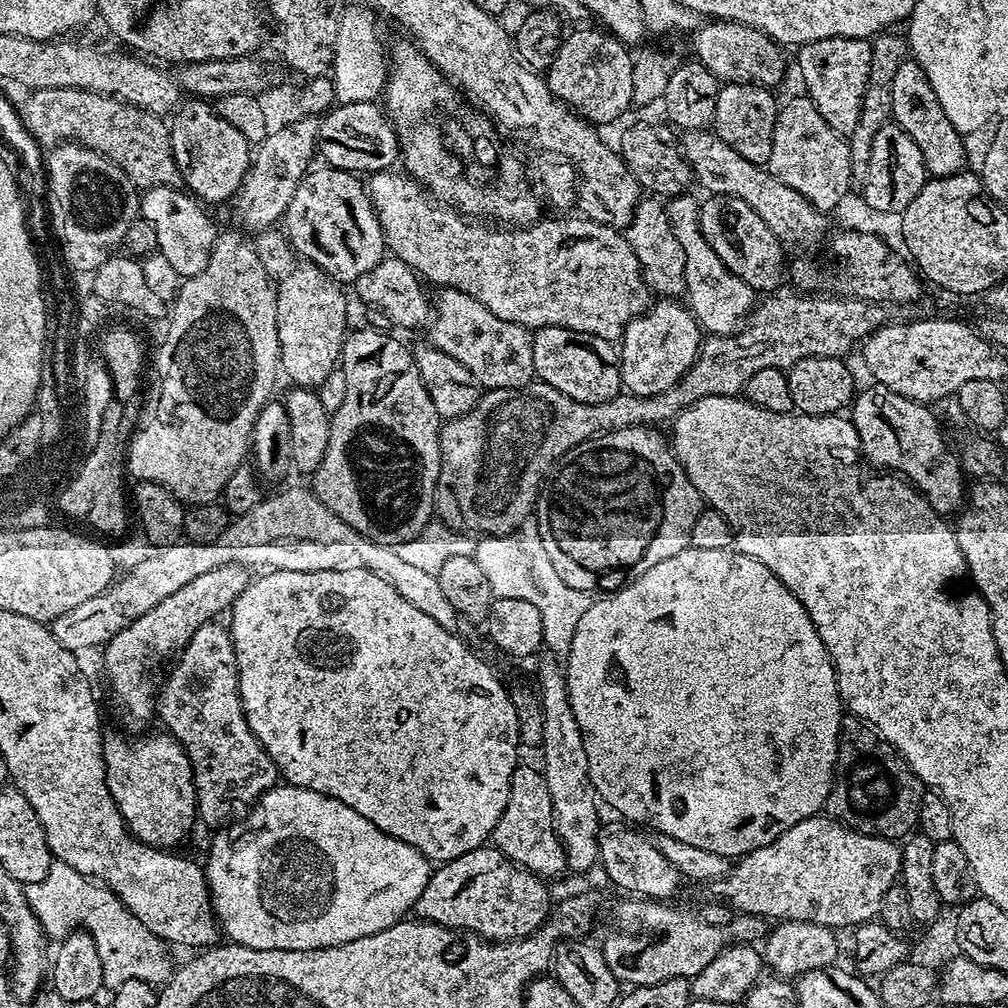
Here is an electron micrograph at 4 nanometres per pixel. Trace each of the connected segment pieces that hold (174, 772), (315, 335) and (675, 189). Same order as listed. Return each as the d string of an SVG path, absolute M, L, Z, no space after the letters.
M123 731L108 732L104 738L104 769L106 770L106 782L114 802L124 819L124 825L128 831L144 844L151 848L172 850L188 836L192 823L197 823L196 810L196 783L192 777L192 763L184 752L184 747L178 743L171 734L164 736L148 736L140 734L131 744L129 737Z
M300 262L293 267L291 272L286 274L286 278L279 281L278 287L276 288L276 325L278 326L278 342L280 343L280 368L289 376L293 381L291 382L295 387L307 388L309 390L319 389L322 382L326 382L326 374L330 374L335 368L338 367L338 361L341 359L344 351L344 337L346 335L346 329L349 327L348 324L348 304L344 301L345 289L341 287L337 281L331 280L328 275L316 267L315 264L307 262Z
M640 120L632 124L620 136L618 143L620 156L628 163L628 169L636 175L641 189L652 188L651 195L656 198L683 196L693 187L692 168L678 143L678 136L667 123L651 124L648 120Z

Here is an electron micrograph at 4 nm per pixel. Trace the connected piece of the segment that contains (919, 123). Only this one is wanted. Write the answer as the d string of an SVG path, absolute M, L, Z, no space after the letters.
M908 58L898 66L898 74L892 83L892 120L914 142L918 142L918 150L922 150L924 171L929 177L953 176L965 171L964 140L965 137L946 118L946 110L942 110L942 102L938 102L938 94L934 94L934 86L930 86L930 78L915 60Z

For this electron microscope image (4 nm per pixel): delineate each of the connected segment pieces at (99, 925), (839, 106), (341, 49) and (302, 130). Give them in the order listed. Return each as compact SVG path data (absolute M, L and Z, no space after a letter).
M59 862L50 866L50 874L42 882L27 885L28 905L38 923L44 927L45 937L59 942L71 932L83 930L94 938L98 958L102 958L104 988L115 990L122 982L145 980L153 986L167 984L174 971L164 941L150 934L135 914L103 884L83 876L78 870Z
M822 38L818 42L799 45L800 76L804 79L803 91L814 102L818 114L826 118L826 126L842 137L849 137L858 126L858 114L862 114L862 98L866 94L866 82L872 65L872 46L868 40L854 38Z
M348 10L340 19L330 71L336 91L336 104L379 101L384 85L388 83L390 56L386 51L386 44L384 48L383 42L376 37L377 13L372 10L367 11L351 12Z
M301 115L299 119L292 118L288 125L267 133L260 149L257 152L255 149L251 157L248 175L244 177L235 201L240 211L240 224L248 232L260 234L264 229L273 227L287 212L294 190L298 190L310 171L312 152L314 156L320 139L320 120L306 115Z

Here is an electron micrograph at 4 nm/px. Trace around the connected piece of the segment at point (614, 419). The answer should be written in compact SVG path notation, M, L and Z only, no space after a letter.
M780 294L769 295L753 307L750 313L752 324L745 323L731 336L709 335L701 343L700 352L688 373L680 379L679 384L670 386L670 390L662 394L634 396L624 390L620 395L601 404L587 404L578 402L543 382L533 382L524 388L487 389L471 410L453 415L440 425L440 473L436 479L434 501L434 512L439 523L447 524L449 528L455 528L462 533L505 536L533 515L534 505L546 477L556 461L574 446L593 440L595 436L605 436L618 430L661 426L664 423L667 425L682 410L694 406L694 402L702 402L702 398L740 396L747 389L750 378L758 374L758 370L787 370L802 362L802 358L811 356L847 357L847 352L855 344L856 347L863 345L868 337L873 336L885 324L907 322L914 316L913 309L902 304L872 304L869 300L850 300L835 294L776 295Z

